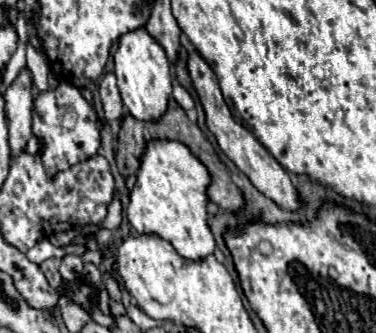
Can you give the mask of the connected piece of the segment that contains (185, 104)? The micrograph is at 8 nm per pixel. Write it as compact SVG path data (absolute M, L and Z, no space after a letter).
M176 83L173 85L172 95L175 101L184 110L190 110L195 108L194 101L191 98L190 94L180 84Z

